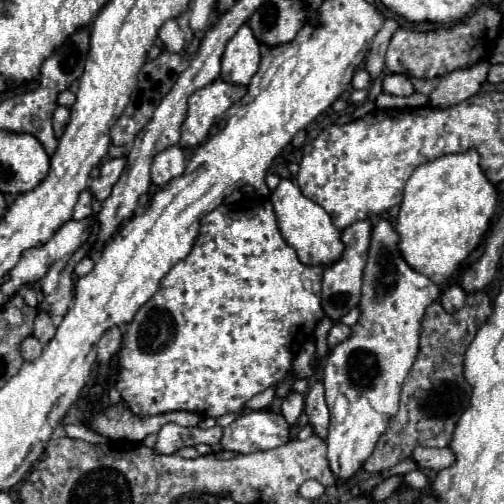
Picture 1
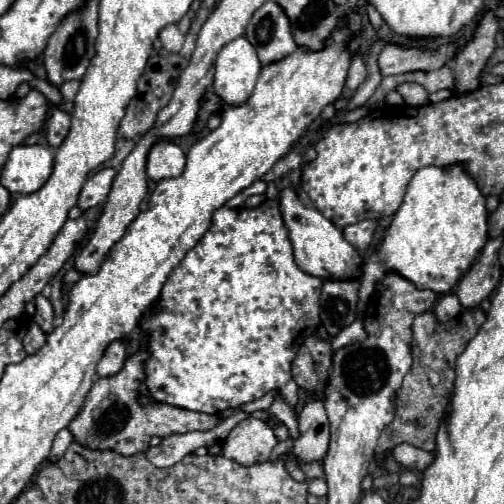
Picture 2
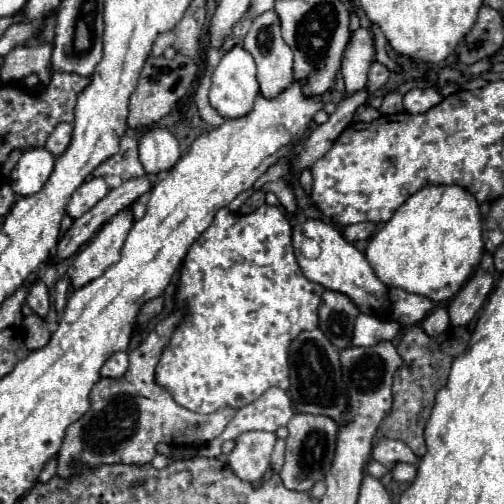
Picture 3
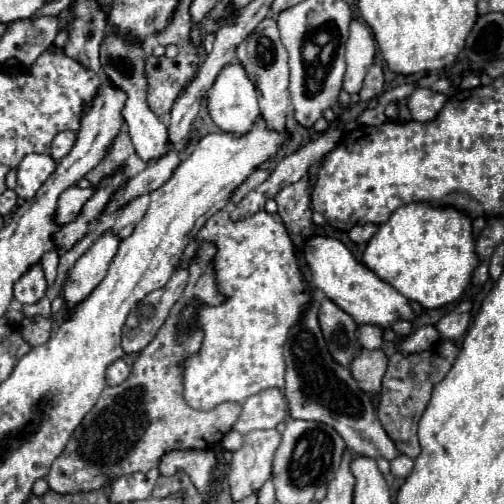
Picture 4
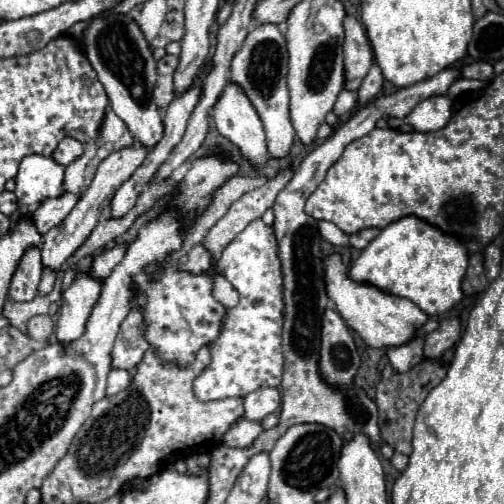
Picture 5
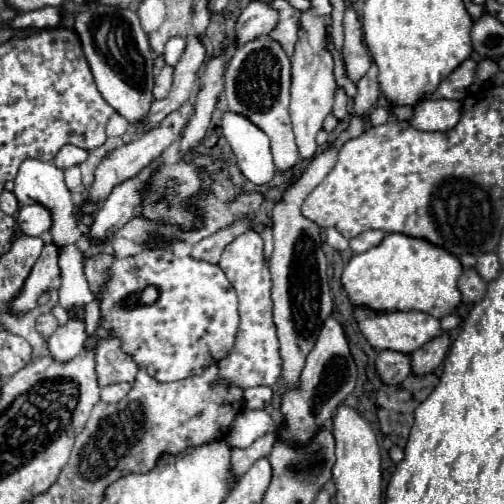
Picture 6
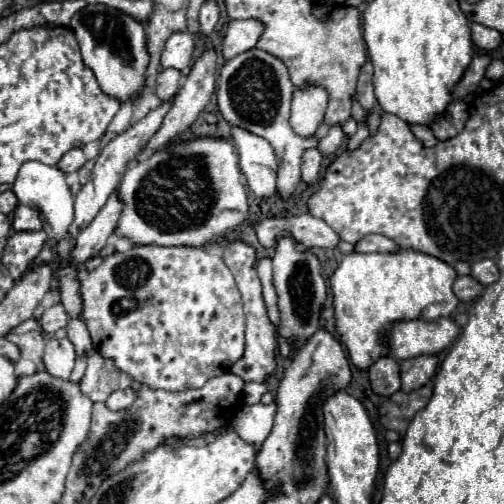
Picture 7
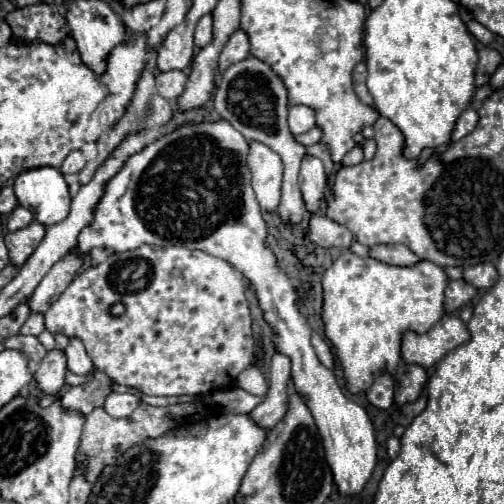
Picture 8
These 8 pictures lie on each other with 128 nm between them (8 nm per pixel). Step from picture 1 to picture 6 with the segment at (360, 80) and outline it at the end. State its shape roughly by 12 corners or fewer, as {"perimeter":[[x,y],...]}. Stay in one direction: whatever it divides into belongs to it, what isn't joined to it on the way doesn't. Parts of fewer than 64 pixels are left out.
{"perimeter":[[354,10],[344,14],[344,64],[358,82],[372,64]]}

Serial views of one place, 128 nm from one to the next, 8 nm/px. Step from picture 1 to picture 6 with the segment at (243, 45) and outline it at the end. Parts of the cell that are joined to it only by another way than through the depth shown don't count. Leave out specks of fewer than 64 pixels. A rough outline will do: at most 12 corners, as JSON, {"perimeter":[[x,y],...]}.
{"perimeter":[[224,112],[220,130],[242,174],[258,186],[276,172],[268,136]]}

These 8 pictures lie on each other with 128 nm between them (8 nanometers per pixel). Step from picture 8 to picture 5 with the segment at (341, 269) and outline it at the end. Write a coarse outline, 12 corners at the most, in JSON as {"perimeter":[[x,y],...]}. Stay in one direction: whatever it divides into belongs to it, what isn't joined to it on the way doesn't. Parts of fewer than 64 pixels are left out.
{"perimeter":[[404,216],[380,230],[350,278],[428,316],[462,300],[460,238]]}

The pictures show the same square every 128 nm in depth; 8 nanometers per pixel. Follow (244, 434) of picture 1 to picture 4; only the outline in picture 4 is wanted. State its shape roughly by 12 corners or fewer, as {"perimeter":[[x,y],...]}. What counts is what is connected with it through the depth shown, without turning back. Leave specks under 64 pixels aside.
{"perimeter":[[278,430],[244,436],[232,454],[232,500],[244,500],[272,474]]}

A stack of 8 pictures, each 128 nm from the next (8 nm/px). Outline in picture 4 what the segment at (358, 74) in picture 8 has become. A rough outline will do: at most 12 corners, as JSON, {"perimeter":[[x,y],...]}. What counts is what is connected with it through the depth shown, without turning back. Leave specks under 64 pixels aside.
{"perimeter":[[372,64],[358,94],[368,102],[382,94],[384,72],[380,64]]}

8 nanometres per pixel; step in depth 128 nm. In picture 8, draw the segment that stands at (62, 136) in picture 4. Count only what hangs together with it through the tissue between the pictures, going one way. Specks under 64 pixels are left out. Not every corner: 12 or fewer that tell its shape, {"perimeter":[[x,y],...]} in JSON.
{"perimeter":[[74,150],[62,162],[62,174],[80,172],[86,164],[82,152]]}

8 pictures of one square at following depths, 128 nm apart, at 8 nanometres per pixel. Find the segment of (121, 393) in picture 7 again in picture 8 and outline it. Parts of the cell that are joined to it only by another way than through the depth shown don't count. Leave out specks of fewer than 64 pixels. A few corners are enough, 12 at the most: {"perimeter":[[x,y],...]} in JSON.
{"perimeter":[[112,392],[104,410],[114,418],[126,418],[140,400],[132,394]]}

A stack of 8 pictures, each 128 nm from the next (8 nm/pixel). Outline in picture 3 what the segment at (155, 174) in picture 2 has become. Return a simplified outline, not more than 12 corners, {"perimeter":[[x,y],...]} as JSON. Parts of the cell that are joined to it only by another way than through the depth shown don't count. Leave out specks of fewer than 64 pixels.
{"perimeter":[[164,128],[140,140],[146,174],[172,170],[180,160],[178,140]]}

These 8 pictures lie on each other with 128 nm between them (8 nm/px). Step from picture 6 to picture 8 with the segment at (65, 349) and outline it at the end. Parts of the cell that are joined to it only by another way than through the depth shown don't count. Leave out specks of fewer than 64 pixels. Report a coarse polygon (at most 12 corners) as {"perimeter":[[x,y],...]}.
{"perimeter":[[50,350],[34,378],[42,394],[58,394],[66,382],[66,354]]}

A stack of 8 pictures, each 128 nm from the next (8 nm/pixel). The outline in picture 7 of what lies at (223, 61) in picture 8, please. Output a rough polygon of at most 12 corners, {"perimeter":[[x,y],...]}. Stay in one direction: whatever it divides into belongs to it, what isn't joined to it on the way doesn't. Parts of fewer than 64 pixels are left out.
{"perimeter":[[256,18],[232,20],[224,36],[224,58],[254,48],[264,32]]}

